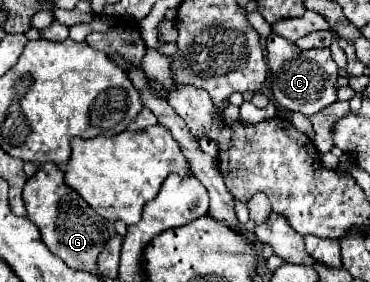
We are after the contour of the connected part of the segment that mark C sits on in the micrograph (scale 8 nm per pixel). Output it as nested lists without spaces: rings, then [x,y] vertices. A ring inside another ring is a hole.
[[[278,34],[266,38],[266,62],[270,68],[270,88],[278,106],[296,110],[306,116],[314,116],[332,102],[336,102],[338,90],[338,66],[332,60],[330,48],[320,50],[298,50],[296,44],[288,42]]]

